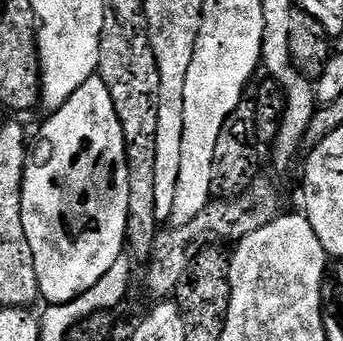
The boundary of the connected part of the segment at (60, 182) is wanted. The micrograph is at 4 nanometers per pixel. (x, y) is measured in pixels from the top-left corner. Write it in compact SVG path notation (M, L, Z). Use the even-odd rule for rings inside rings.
M94 75L60 108L51 113L52 116L40 128L40 141L30 152L30 159L27 161L24 170L24 189L22 190L22 226L26 226L26 238L30 242L30 251L34 254L34 270L38 270L38 286L40 295L48 304L65 304L78 294L90 290L114 262L118 262L120 256L125 255L127 241L127 216L130 210L130 174L128 173L128 159L126 158L126 146L124 145L124 135L122 134L122 122L118 122L118 114L114 110L114 98L110 98L110 90L106 82L102 82L100 75Z

